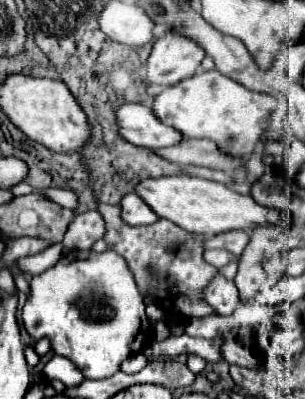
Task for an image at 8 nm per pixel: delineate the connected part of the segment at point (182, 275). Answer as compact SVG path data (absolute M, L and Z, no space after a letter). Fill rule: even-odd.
M99 206L99 212L107 222L105 240L117 254L127 260L141 294L145 294L147 288L157 290L153 294L153 302L163 310L183 318L202 318L217 314L203 296L205 286L217 274L217 268L203 260L203 234L189 234L169 220L157 220L149 226L129 226L121 218L121 206ZM151 270L155 270L155 274L151 274Z

